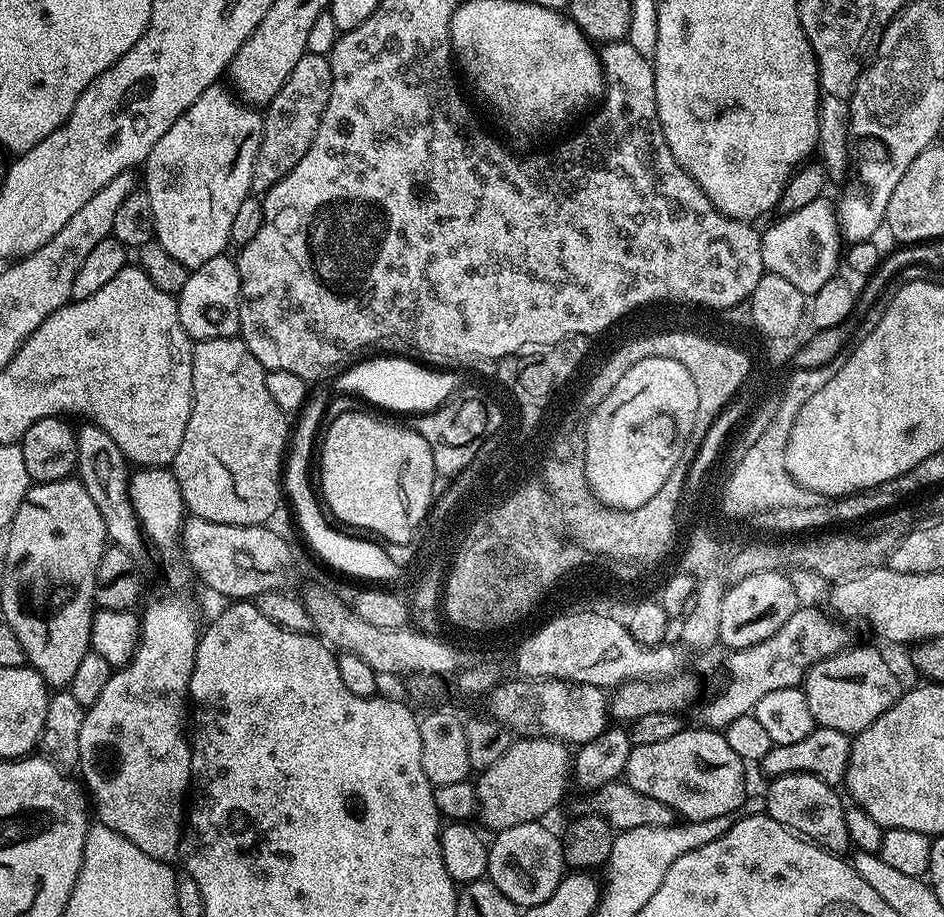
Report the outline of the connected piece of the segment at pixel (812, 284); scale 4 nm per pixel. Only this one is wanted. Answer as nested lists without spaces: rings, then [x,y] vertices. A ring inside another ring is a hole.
[[[821,198],[793,213],[781,215],[768,229],[763,229],[760,241],[765,273],[786,278],[786,282],[798,286],[808,298],[818,290],[822,279],[820,256],[827,254],[828,239],[837,231],[833,205],[827,204],[826,200]]]

